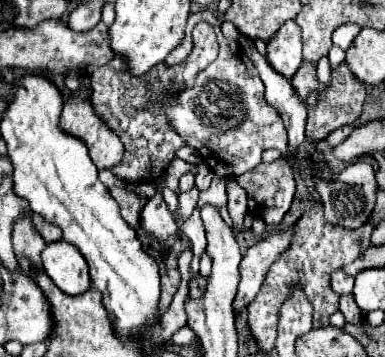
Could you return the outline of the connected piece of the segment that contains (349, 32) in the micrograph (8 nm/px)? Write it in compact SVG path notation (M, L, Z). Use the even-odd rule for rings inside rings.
M343 24L343 26L339 26L335 32L333 32L333 44L335 46L339 46L341 50L345 50L345 48L349 48L349 44L355 40L355 36L359 34L359 26L357 24Z

